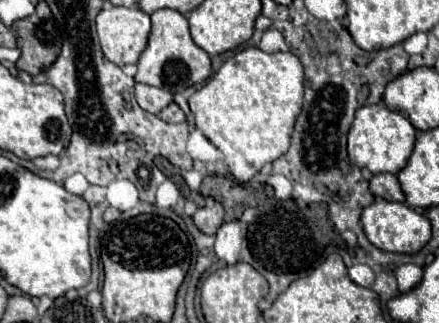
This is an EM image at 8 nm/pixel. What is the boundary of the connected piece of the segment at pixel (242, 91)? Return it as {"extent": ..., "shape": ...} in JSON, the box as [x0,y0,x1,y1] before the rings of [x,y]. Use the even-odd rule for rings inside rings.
{"extent":[189,46,303,182],"shape":[[[249,46],[234,52],[229,60],[223,62],[219,72],[189,98],[189,108],[195,116],[197,128],[223,152],[225,164],[237,182],[249,182],[263,168],[263,164],[273,162],[287,152],[295,120],[301,112],[303,82],[303,66],[295,54],[267,54],[257,47]]]}

